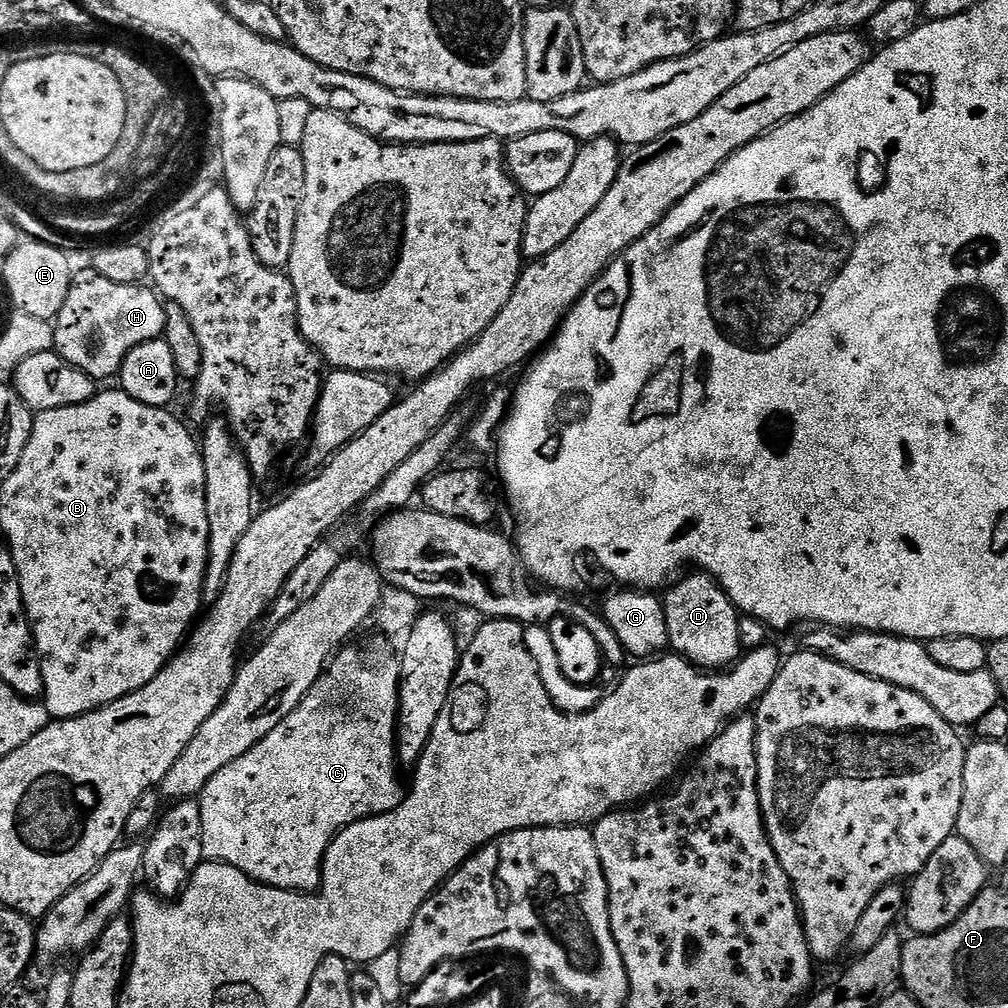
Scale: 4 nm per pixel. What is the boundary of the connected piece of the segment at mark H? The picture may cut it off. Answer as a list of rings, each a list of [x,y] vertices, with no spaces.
[[[84,266],[81,272],[79,269],[54,321],[55,352],[94,381],[113,379],[134,346],[163,337],[165,301],[151,287],[144,287],[110,282],[90,266]]]

